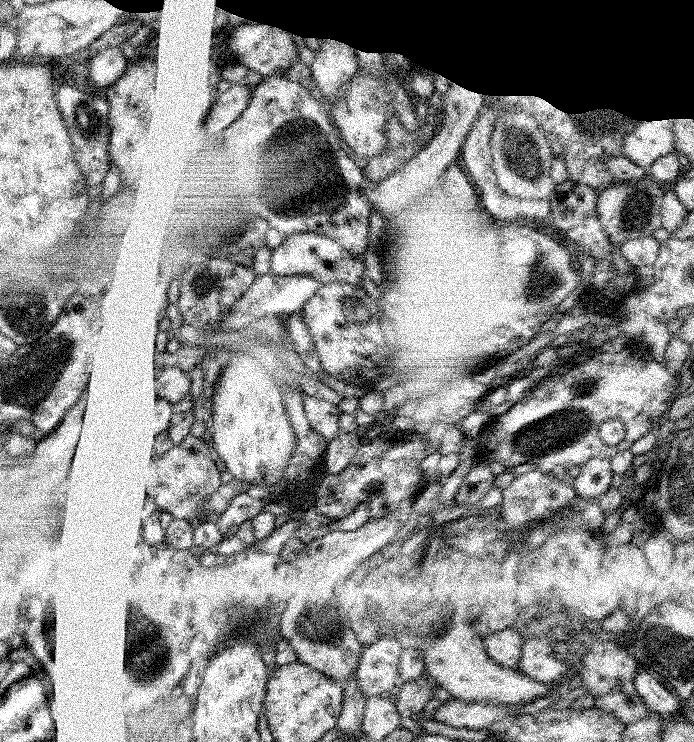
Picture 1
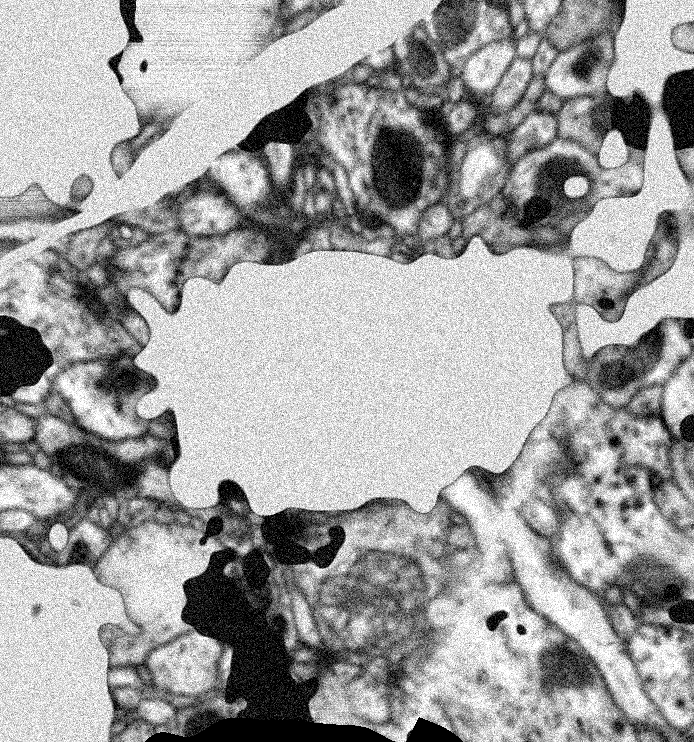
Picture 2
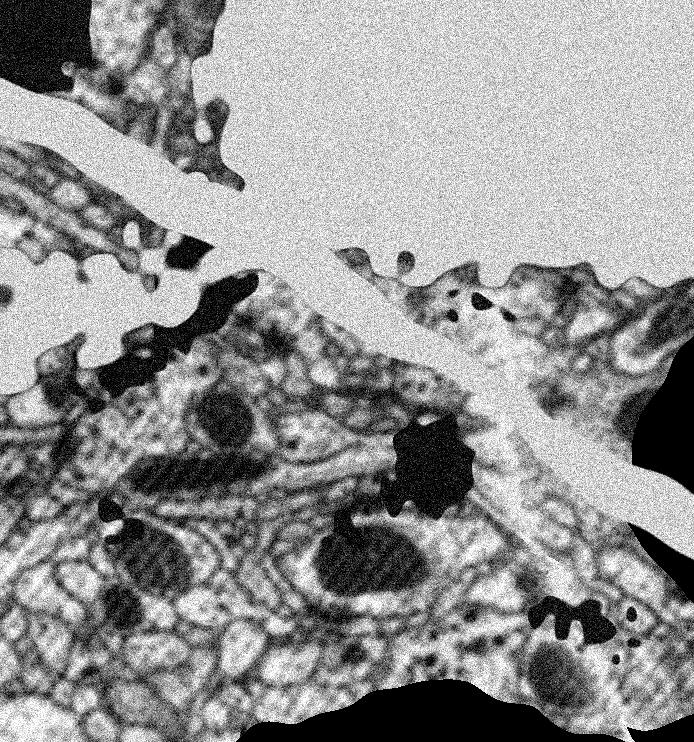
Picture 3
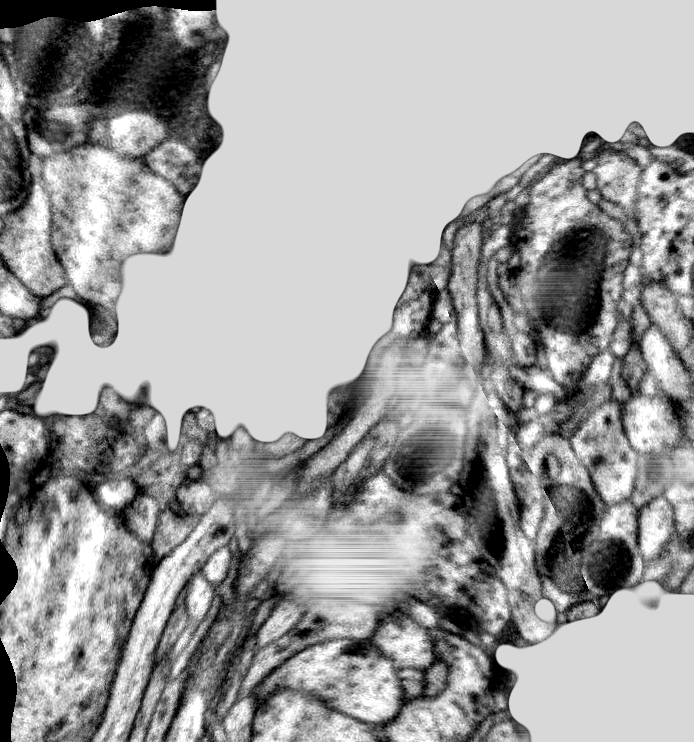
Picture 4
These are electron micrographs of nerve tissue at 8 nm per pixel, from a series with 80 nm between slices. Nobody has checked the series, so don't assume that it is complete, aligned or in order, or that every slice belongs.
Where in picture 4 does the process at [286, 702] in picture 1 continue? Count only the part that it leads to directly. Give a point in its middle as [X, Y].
[342, 670]

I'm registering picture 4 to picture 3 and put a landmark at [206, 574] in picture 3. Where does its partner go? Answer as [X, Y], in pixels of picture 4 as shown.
[576, 465]

